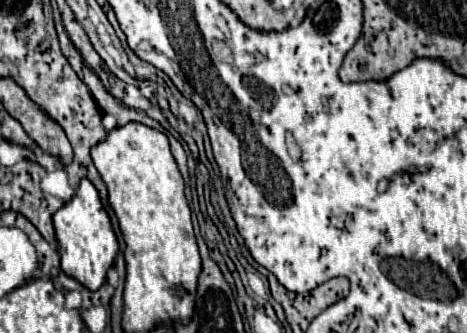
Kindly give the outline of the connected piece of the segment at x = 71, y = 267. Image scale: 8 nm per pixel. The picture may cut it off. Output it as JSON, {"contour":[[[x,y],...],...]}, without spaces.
{"contour":[[[84,178],[74,198],[54,214],[54,230],[58,240],[58,254],[62,260],[62,272],[78,280],[88,290],[98,290],[106,282],[106,272],[114,264],[114,258],[118,254],[118,242],[110,218],[90,180]]]}

